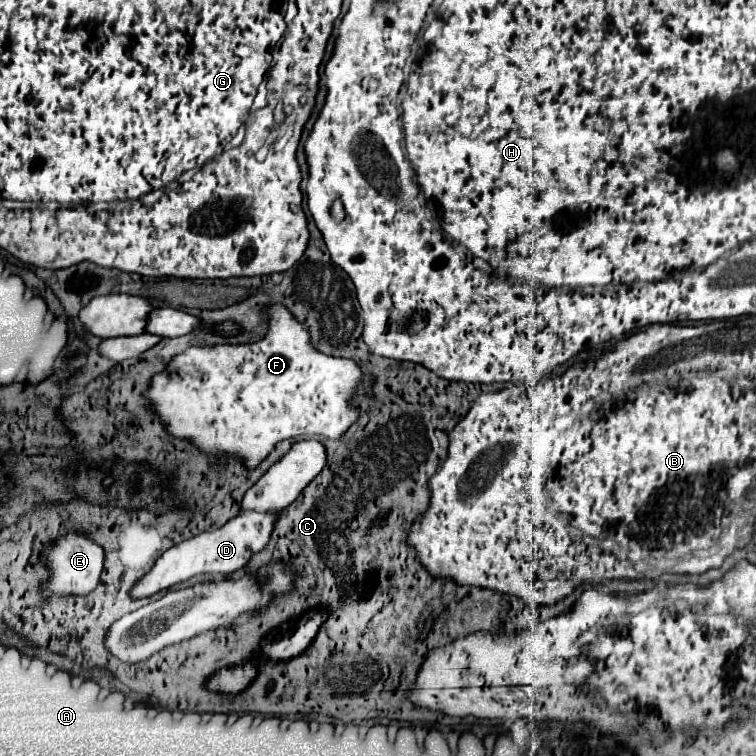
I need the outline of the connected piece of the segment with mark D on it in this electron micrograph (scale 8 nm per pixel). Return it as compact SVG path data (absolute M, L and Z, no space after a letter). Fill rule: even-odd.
M244 511L242 515L230 519L224 527L220 527L212 533L202 533L202 535L196 535L184 543L170 547L154 563L154 567L146 575L142 575L142 579L138 579L138 583L134 583L134 587L130 589L130 597L132 599L150 597L158 591L166 591L166 589L174 587L176 583L182 583L194 575L200 575L200 573L212 573L212 575L218 575L218 573L226 575L228 573L230 575L238 569L242 569L248 563L248 559L268 543L274 521L276 521L274 513Z

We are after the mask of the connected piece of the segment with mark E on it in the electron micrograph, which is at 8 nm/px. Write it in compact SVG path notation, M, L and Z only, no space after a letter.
M70 531L60 535L56 541L48 541L38 557L38 565L48 571L48 577L40 583L40 597L50 599L52 595L86 595L94 591L104 571L104 561L104 549L86 533Z

